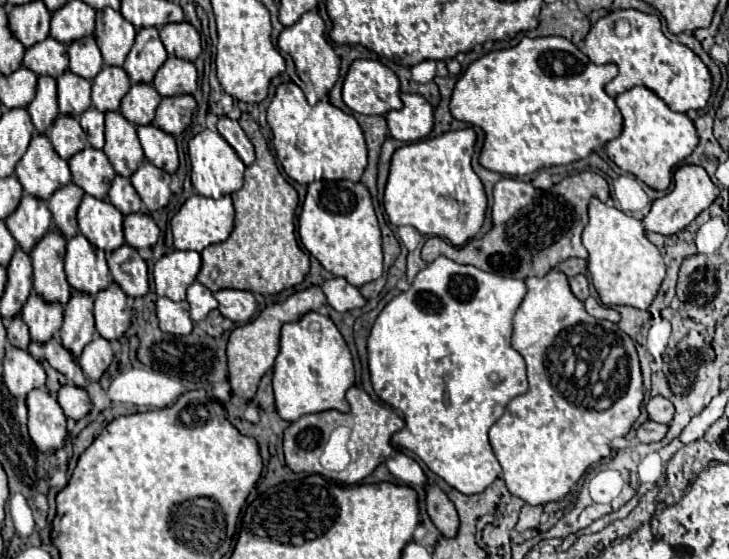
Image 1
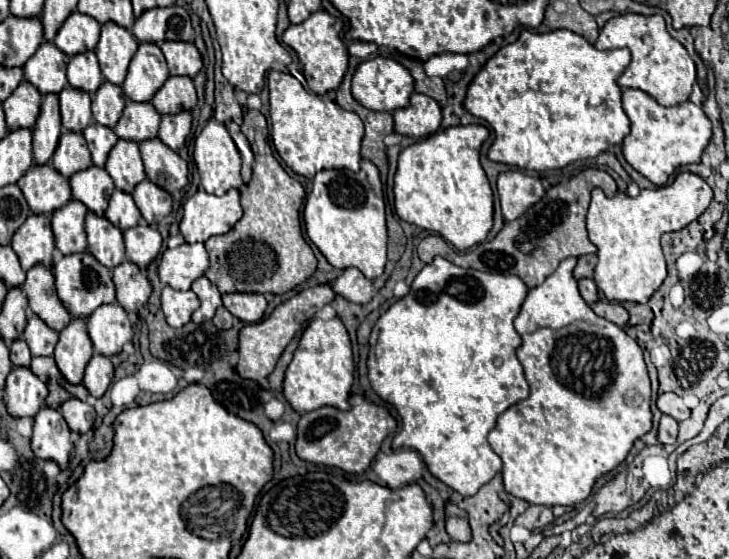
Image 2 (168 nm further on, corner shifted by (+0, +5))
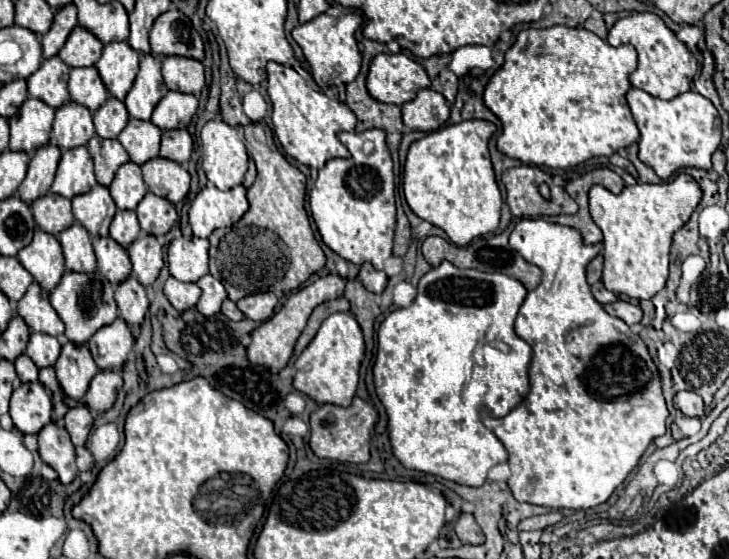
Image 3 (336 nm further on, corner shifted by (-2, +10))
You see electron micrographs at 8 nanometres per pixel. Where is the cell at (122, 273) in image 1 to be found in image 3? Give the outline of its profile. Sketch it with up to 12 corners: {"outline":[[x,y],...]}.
{"outline":[[134,276],[116,286],[120,318],[130,328],[144,322],[148,296]]}

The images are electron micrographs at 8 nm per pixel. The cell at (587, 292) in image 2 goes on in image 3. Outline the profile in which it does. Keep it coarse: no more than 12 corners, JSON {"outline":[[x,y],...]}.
{"outline":[[602,282],[592,286],[600,304],[616,302],[618,294],[606,290]]}

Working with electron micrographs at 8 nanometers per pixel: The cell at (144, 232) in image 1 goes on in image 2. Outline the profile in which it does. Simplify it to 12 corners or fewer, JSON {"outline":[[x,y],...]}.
{"outline":[[140,223],[124,231],[126,257],[144,269],[160,253],[162,237]]}

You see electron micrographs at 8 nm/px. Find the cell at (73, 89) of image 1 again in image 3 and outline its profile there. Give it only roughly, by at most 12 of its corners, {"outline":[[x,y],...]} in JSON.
{"outline":[[76,102],[56,110],[52,140],[60,150],[86,146],[96,130]]}

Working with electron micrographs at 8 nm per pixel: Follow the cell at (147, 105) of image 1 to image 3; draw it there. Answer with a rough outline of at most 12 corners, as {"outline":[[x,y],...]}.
{"outline":[[130,118],[118,142],[142,166],[158,158],[162,132]]}

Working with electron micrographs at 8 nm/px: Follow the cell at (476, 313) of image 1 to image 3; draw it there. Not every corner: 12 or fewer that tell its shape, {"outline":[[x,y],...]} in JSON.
{"outline":[[442,262],[380,324],[394,456],[482,486],[528,394],[526,288]]}

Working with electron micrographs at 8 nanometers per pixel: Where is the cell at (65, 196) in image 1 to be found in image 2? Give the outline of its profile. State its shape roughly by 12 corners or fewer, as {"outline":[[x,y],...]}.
{"outline":[[70,199],[52,213],[62,255],[86,251],[86,207]]}

